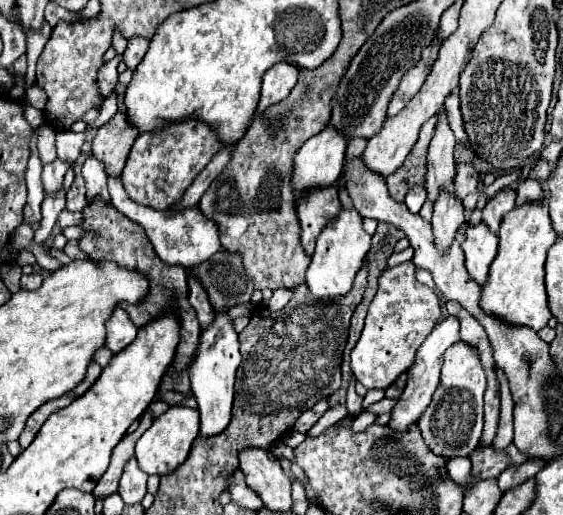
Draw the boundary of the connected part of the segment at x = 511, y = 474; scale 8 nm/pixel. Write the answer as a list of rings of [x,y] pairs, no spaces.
[[[538,459],[524,461],[522,465],[512,465],[512,467],[508,467],[508,469],[503,471],[497,478],[498,486],[501,491],[505,493],[511,488],[522,485],[522,483],[528,481],[530,477],[534,477],[542,467],[544,467],[544,463],[538,461]]]

